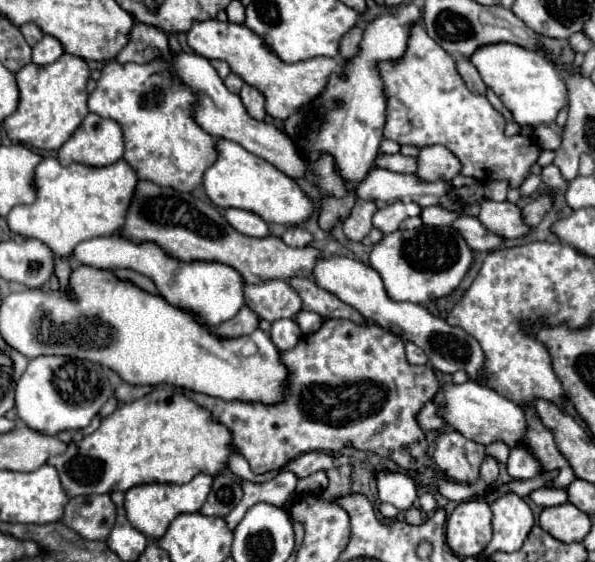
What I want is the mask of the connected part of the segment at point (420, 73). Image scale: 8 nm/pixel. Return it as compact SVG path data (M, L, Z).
M414 24L414 32L410 32L410 44L406 48L406 56L398 60L398 64L382 64L382 84L386 84L386 128L384 138L394 140L398 144L412 144L418 148L442 144L450 148L462 162L462 174L476 176L480 180L508 180L510 188L516 188L528 176L530 166L538 160L540 146L528 136L504 136L504 124L500 112L492 108L492 104L482 94L472 94L462 76L456 70L456 62L450 56L450 64L446 62L446 52L426 36L426 30L420 24Z

